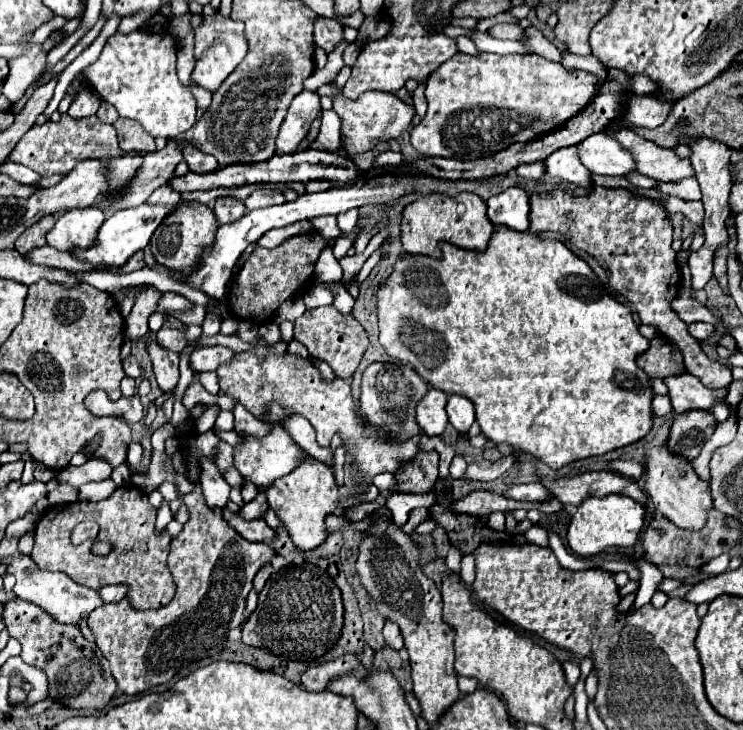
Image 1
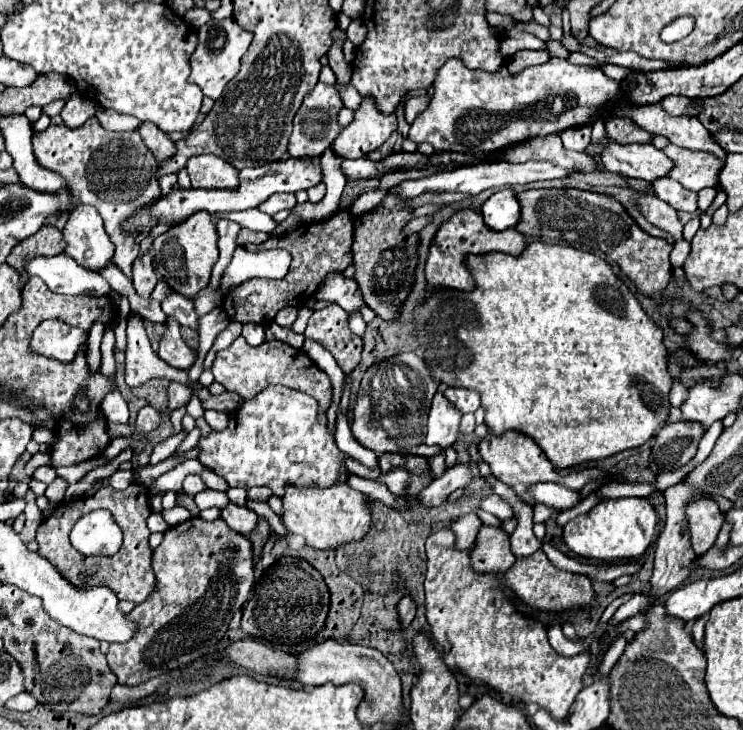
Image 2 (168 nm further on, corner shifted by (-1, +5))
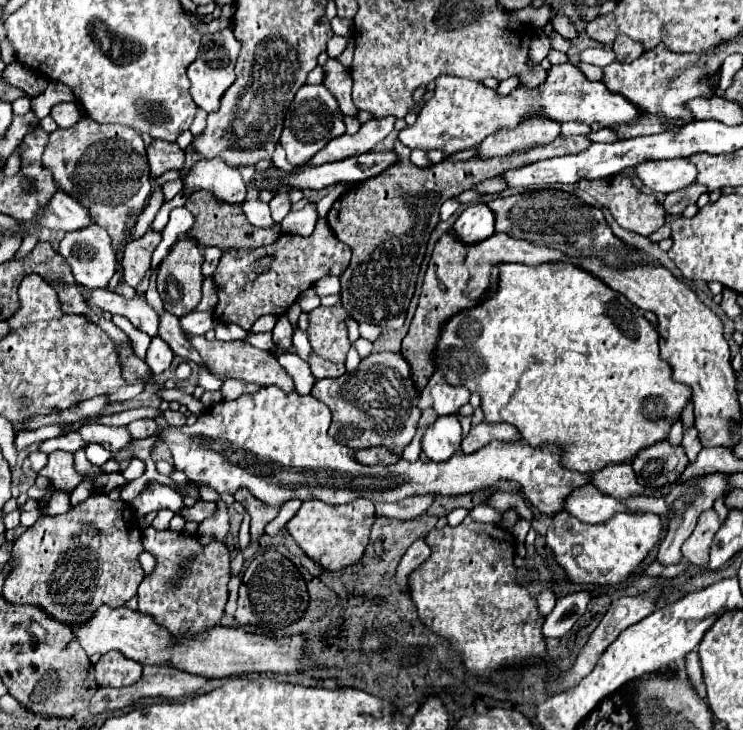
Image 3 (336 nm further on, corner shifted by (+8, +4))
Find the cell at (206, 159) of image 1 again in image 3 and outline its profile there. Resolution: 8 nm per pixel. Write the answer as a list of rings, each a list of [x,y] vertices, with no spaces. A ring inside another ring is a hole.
[[[200,159],[182,177],[184,191],[210,191],[216,199],[228,203],[242,203],[246,199],[246,185],[238,169],[228,167],[222,159]]]

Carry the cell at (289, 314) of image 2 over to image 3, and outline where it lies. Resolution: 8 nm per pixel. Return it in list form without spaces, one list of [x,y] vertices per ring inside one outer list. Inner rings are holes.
[[[264,315],[264,317],[260,317],[260,319],[252,325],[252,329],[250,329],[250,331],[254,331],[254,333],[272,331],[272,329],[274,329],[274,325],[276,325],[276,315]]]

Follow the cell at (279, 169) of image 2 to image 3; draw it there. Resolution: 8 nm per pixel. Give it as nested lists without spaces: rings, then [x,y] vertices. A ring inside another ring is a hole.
[[[386,151],[386,153],[364,153],[364,155],[358,155],[358,157],[350,157],[350,159],[342,159],[342,161],[336,161],[336,163],[326,163],[326,165],[320,165],[320,167],[312,167],[312,165],[300,165],[296,167],[292,173],[286,173],[278,167],[272,167],[272,171],[278,171],[280,179],[264,179],[264,183],[260,183],[260,177],[258,173],[254,175],[252,183],[258,191],[270,191],[270,193],[276,193],[280,187],[288,187],[288,189],[324,189],[324,187],[330,187],[330,185],[336,185],[336,183],[346,183],[346,181],[364,181],[364,179],[370,179],[378,173],[382,173],[386,167],[390,167],[394,161],[396,161],[396,153],[394,151]]]

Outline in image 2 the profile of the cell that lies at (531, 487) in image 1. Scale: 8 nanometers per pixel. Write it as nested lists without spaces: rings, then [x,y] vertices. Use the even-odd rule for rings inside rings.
[[[541,482],[529,490],[531,496],[535,496],[535,502],[541,502],[545,506],[557,508],[557,510],[567,510],[577,506],[583,500],[583,494],[579,490],[569,490],[565,486],[553,484],[553,482]]]

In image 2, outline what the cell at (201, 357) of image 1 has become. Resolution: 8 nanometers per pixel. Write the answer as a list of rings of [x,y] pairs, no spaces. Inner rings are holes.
[[[167,318],[167,330],[159,340],[159,358],[173,368],[189,370],[195,362],[193,350],[183,342],[179,334],[179,324],[173,318]]]

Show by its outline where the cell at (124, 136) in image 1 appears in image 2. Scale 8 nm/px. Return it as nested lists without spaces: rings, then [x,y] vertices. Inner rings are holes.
[[[145,122],[141,128],[139,128],[139,134],[143,138],[143,142],[147,144],[147,148],[153,152],[153,156],[159,160],[159,162],[165,162],[169,160],[173,154],[175,154],[175,142],[161,130],[157,130],[157,126],[153,126],[151,122]]]

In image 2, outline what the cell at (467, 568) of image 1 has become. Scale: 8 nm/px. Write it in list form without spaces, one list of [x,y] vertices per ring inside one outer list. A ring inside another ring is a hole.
[[[481,526],[477,546],[471,552],[473,568],[477,572],[505,572],[515,564],[515,556],[509,550],[509,536],[495,526]]]

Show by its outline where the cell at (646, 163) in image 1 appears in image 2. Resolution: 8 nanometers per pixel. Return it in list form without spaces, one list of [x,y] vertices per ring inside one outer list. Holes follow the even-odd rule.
[[[669,144],[663,152],[675,162],[675,170],[669,174],[669,178],[677,180],[685,188],[699,192],[703,188],[719,186],[719,172],[725,166],[723,160],[703,150],[689,150],[673,144]]]

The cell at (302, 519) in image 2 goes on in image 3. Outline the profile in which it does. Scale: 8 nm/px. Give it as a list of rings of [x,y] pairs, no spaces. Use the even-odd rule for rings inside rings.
[[[360,497],[348,505],[328,505],[312,499],[302,503],[298,513],[286,523],[286,529],[310,559],[318,559],[328,571],[340,571],[362,557],[374,515],[374,503],[370,499]]]

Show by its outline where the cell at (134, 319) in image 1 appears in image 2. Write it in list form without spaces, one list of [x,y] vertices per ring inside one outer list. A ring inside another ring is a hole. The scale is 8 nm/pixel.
[[[145,252],[137,256],[133,262],[133,286],[137,294],[141,294],[143,298],[151,298],[149,294],[153,292],[155,284],[157,284],[157,276],[153,268],[153,256],[151,252]]]

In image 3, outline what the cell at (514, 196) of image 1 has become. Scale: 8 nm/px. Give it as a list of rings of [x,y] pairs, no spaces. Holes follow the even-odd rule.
[[[474,203],[454,223],[454,233],[464,243],[478,243],[494,233],[494,215],[486,203]]]

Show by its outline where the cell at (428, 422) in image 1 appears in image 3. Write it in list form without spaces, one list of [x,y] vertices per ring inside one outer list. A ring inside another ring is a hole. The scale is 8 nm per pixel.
[[[440,415],[432,425],[426,427],[422,437],[422,451],[432,461],[450,459],[454,451],[460,449],[462,429],[456,415]]]

